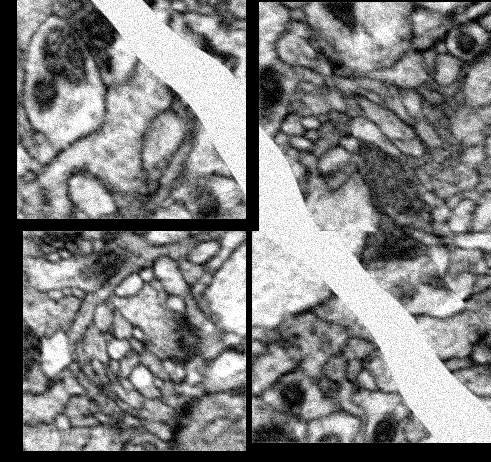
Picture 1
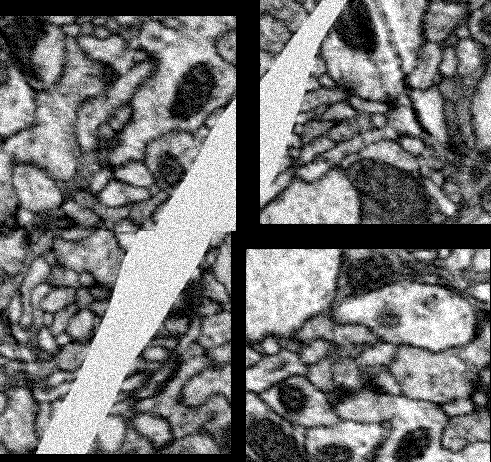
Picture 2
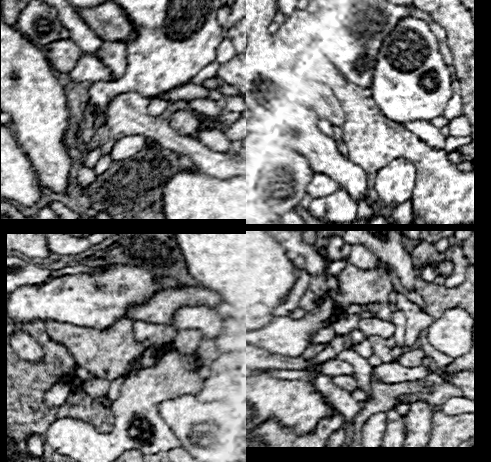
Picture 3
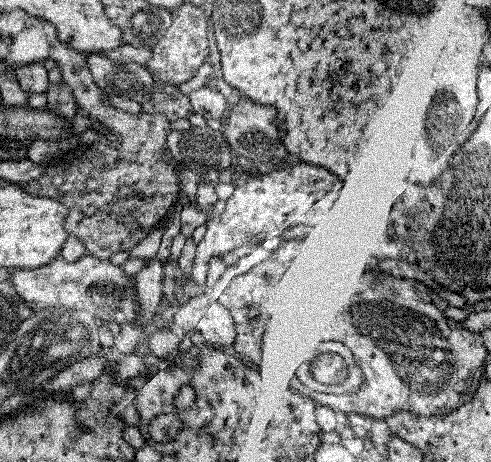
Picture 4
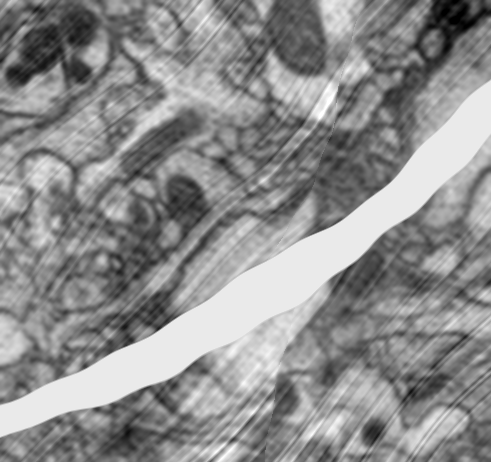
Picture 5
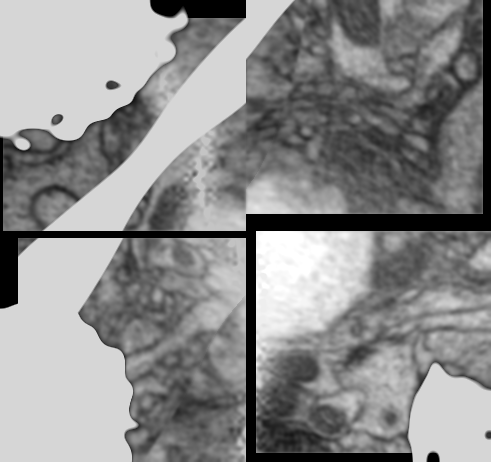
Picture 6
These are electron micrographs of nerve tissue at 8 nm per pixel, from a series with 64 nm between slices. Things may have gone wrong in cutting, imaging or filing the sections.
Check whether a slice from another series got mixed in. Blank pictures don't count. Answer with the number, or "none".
4

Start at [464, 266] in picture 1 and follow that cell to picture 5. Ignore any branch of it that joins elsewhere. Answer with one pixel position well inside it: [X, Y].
[415, 355]

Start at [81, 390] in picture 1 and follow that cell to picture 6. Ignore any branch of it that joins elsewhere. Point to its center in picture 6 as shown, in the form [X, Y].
[139, 437]

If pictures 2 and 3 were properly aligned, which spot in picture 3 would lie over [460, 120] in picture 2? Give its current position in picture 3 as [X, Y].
[70, 113]

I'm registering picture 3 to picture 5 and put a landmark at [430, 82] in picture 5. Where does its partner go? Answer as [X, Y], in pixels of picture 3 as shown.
[62, 99]

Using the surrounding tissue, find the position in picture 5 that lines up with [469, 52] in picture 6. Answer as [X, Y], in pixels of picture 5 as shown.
[438, 30]

